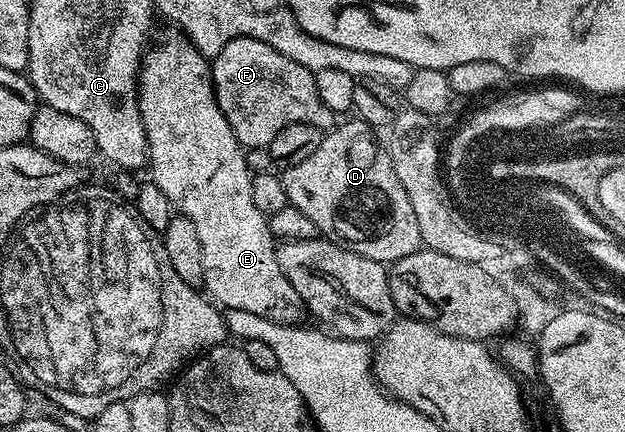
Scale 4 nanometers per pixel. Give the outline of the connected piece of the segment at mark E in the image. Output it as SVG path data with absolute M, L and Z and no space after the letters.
M185 35L177 36L168 38L163 45L151 44L138 66L138 102L148 146L149 180L167 196L181 216L192 219L196 226L204 254L202 283L219 306L225 310L264 315L282 324L297 324L306 308L280 267L269 220L256 211L256 203L252 203L252 174L246 166L246 153L228 119L224 119L224 111L220 111L220 103L214 94L211 62Z

